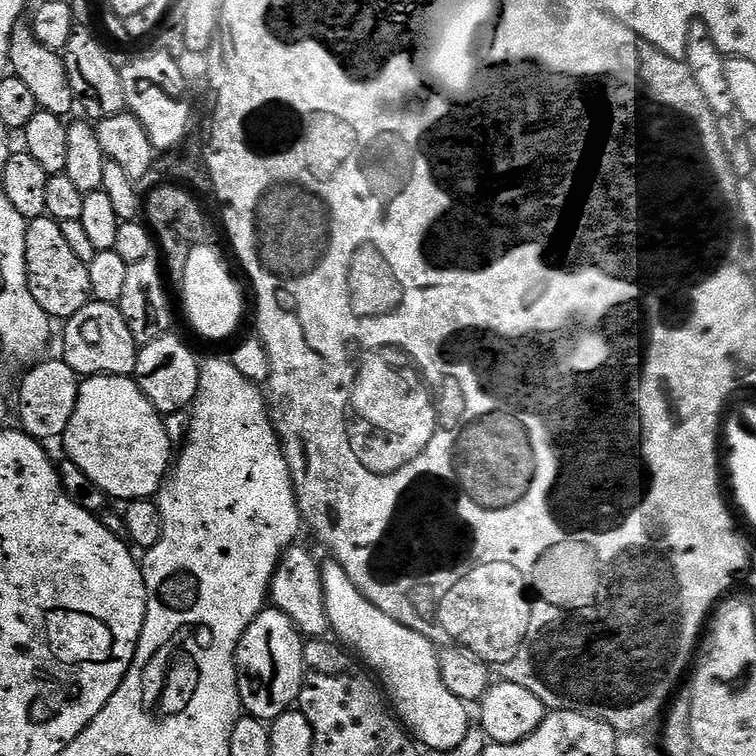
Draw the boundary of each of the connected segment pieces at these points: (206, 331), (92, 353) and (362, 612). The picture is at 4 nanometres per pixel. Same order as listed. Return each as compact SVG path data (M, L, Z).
M201 243L190 254L182 273L184 279L184 312L192 328L208 340L224 340L240 324L244 316L244 300L234 277L228 273L228 264L216 248Z
M93 299L63 325L64 352L62 359L81 378L89 376L132 376L136 370L138 345L130 326L116 304Z
M325 563L320 577L326 614L331 631L336 631L335 639L351 649L375 673L400 723L425 749L433 748L436 754L458 746L470 730L469 705L446 690L446 682L442 682L440 673L437 645L382 614L374 602L364 597L364 591L350 582L350 574L346 574L340 564Z

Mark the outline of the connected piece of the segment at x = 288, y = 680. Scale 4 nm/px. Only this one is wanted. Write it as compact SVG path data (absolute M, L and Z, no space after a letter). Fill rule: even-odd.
M268 606L263 612L250 622L246 634L238 642L236 651L236 677L238 678L238 690L243 711L256 720L271 722L289 711L299 701L300 687L304 681L304 645L305 637L294 626L294 622L286 614L282 614L277 608Z

